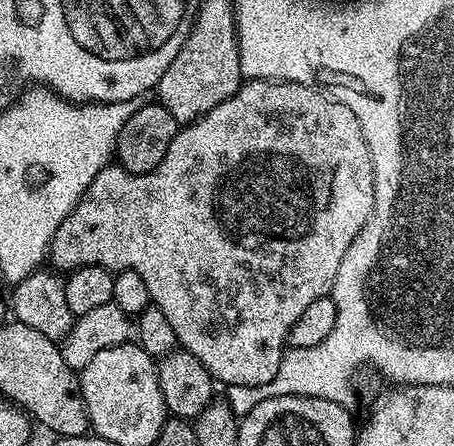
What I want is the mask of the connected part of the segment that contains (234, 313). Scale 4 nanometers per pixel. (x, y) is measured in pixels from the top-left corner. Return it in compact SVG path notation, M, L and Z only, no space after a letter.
M246 80L231 99L219 103L207 115L197 121L190 121L178 128L175 139L171 139L171 147L159 163L149 173L129 173L122 165L110 163L95 175L93 182L87 187L81 202L59 223L59 229L49 244L47 261L54 270L72 271L88 265L98 265L110 271L130 269L147 283L147 291L152 304L167 315L167 323L175 327L178 346L184 352L195 355L203 367L212 375L214 382L222 386L230 385L266 385L275 379L279 371L279 363L287 352L287 342L291 327L299 323L303 311L315 303L315 299L330 296L335 275L339 275L339 263L343 263L343 255L355 243L359 231L367 223L373 213L373 164L367 147L367 139L363 135L363 127L359 127L359 119L355 119L355 111L343 103L336 101L328 93L312 89L294 81L255 81Z

